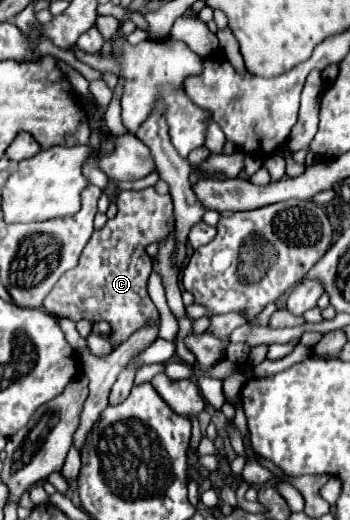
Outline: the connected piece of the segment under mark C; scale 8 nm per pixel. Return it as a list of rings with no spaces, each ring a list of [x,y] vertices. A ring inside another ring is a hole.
[[[155,187],[143,191],[121,191],[117,197],[117,209],[117,217],[109,219],[101,231],[91,235],[77,267],[57,281],[43,301],[43,309],[55,317],[67,317],[71,321],[107,321],[111,325],[109,339],[113,343],[123,343],[135,331],[159,319],[147,293],[151,257],[145,253],[145,247],[171,235],[175,229],[175,217],[171,195],[159,195]]]

